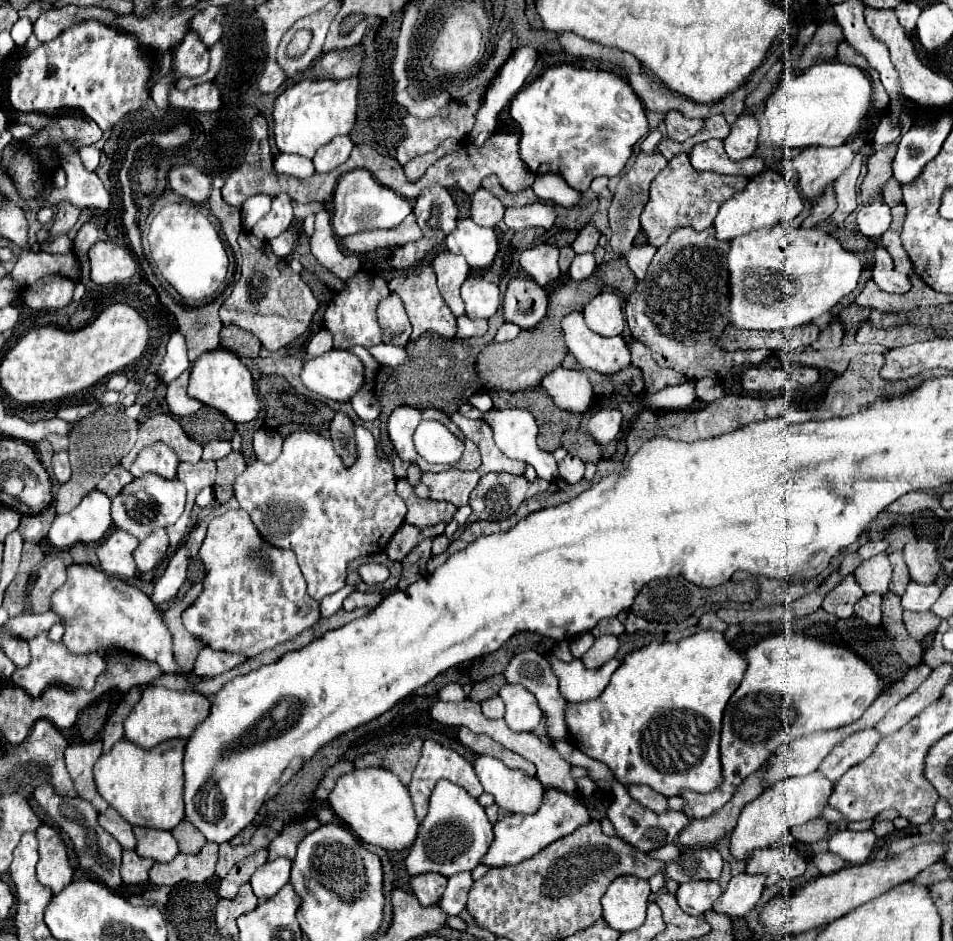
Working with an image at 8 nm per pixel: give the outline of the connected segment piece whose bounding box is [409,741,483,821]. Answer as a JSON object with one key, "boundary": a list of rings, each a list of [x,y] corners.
{"boundary":[[[425,741],[423,743],[423,755],[421,755],[421,759],[417,763],[417,769],[413,773],[413,779],[409,783],[409,793],[411,793],[411,799],[413,799],[413,805],[415,805],[417,821],[423,821],[425,819],[431,791],[437,785],[437,781],[441,781],[441,779],[447,779],[447,781],[463,787],[471,797],[479,797],[483,793],[483,787],[479,783],[479,777],[475,775],[475,769],[473,769],[473,765],[469,761],[465,761],[453,749],[447,749],[447,747],[439,745],[439,743],[435,743],[435,741]]]}

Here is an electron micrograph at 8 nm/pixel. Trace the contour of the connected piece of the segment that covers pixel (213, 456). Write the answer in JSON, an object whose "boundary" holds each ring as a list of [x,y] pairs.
{"boundary":[[[211,441],[203,447],[203,459],[205,461],[219,461],[231,453],[229,441]]]}

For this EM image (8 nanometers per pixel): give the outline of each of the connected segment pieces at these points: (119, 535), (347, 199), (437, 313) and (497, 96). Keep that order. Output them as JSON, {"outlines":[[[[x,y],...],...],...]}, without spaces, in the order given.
{"outlines":[[[[121,529],[113,531],[107,541],[97,549],[99,563],[105,573],[131,579],[137,575],[137,565],[133,559],[133,551],[139,547],[139,541]]],[[[353,169],[339,179],[333,195],[333,205],[335,211],[331,217],[331,225],[339,237],[355,235],[359,231],[369,231],[369,229],[391,229],[411,213],[409,199],[379,185],[371,177],[371,173],[367,173],[367,169]]],[[[423,263],[415,273],[409,273],[407,277],[395,277],[391,283],[389,283],[389,291],[399,295],[403,305],[405,305],[405,311],[409,315],[409,321],[413,325],[413,333],[411,333],[411,339],[419,337],[421,333],[439,333],[441,337],[455,337],[455,315],[451,313],[451,309],[447,307],[447,303],[443,301],[437,285],[435,285],[435,277],[433,277],[433,269],[429,263]]],[[[521,47],[511,53],[511,57],[501,67],[493,85],[485,95],[485,103],[477,113],[477,123],[467,137],[473,145],[483,145],[483,141],[495,131],[495,121],[499,111],[511,101],[511,97],[525,85],[531,69],[535,67],[537,51],[533,47]]]]}

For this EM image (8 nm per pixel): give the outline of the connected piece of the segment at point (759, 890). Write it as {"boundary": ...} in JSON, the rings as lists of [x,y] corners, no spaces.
{"boundary":[[[741,873],[735,875],[727,889],[723,891],[721,899],[713,905],[717,913],[725,913],[731,917],[745,917],[761,899],[765,889],[765,875],[749,875]]]}

